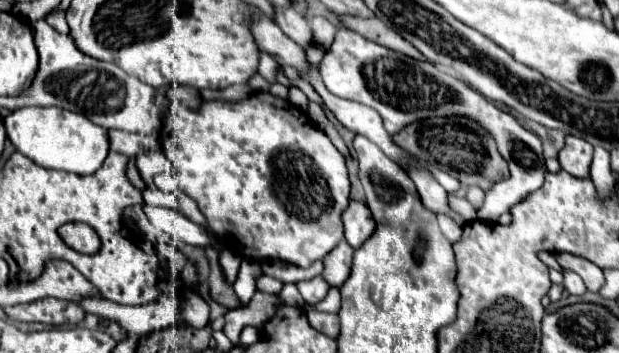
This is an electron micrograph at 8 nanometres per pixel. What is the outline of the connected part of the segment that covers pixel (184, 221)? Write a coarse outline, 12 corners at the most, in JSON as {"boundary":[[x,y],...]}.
{"boundary":[[143,205],[151,223],[173,239],[211,245],[205,229],[169,207]]}

